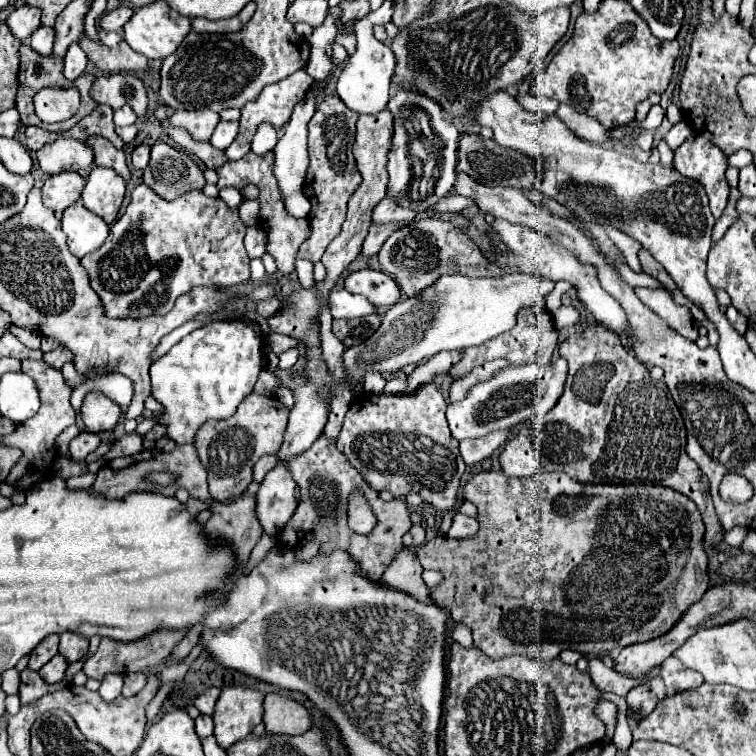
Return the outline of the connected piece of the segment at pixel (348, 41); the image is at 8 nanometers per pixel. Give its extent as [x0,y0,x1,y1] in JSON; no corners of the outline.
[336,25,356,53]

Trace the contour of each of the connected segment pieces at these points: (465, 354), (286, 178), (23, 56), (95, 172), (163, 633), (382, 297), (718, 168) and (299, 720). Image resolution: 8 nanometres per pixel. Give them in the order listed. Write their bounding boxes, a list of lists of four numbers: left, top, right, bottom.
[[448,307,558,379],[274,83,318,217],[16,43,96,131],[82,167,126,225],[84,629,188,679],[346,269,400,309],[674,137,730,221],[264,693,312,735]]

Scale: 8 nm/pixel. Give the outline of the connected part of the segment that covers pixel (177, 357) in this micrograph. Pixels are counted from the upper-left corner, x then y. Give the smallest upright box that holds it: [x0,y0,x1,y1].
[150,319,264,445]

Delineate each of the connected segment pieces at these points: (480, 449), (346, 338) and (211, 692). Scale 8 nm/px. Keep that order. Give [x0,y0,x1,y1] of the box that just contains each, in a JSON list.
[[460,429,508,467],[332,313,380,347],[194,687,220,715]]

